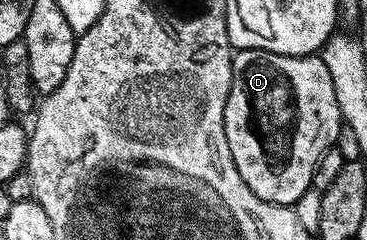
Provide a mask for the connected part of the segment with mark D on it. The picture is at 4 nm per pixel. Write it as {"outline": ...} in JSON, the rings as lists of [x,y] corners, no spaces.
{"outline":[[[234,50],[231,89],[225,106],[225,136],[235,169],[239,169],[239,177],[243,177],[247,189],[251,189],[255,197],[279,207],[292,208],[312,188],[315,169],[323,153],[336,144],[342,124],[331,75],[321,57]]]}

